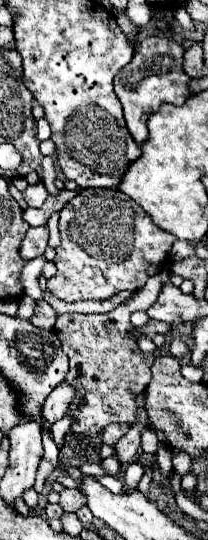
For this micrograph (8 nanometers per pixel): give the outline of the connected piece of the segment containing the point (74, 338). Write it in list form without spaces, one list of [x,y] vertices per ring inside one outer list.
[[[163,269],[160,274],[154,274],[144,288],[140,288],[136,292],[134,298],[130,298],[128,302],[116,306],[112,312],[106,314],[60,314],[56,320],[56,336],[60,336],[60,344],[62,350],[68,354],[70,358],[70,370],[66,374],[66,380],[70,384],[76,386],[76,398],[72,400],[68,414],[72,414],[74,418],[78,418],[76,424],[70,426],[68,434],[66,434],[66,444],[74,446],[80,436],[82,438],[90,438],[92,434],[100,432],[102,428],[106,428],[112,422],[126,422],[126,424],[136,424],[138,422],[138,396],[146,390],[152,372],[150,372],[150,356],[138,350],[138,344],[128,336],[128,330],[132,328],[130,324],[130,314],[136,310],[148,310],[152,306],[152,302],[158,298],[158,292],[162,288],[162,284],[170,282],[170,271]]]

